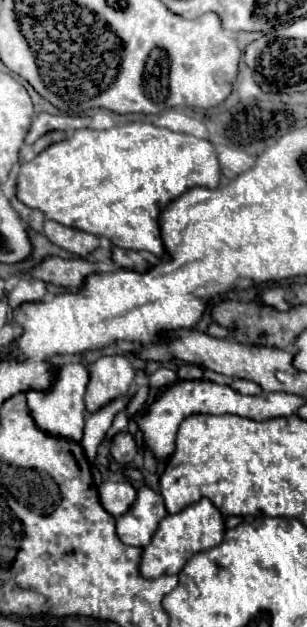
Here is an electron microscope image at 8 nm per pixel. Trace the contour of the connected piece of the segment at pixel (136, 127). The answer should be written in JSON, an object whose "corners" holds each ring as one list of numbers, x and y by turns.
{"corners":[[130,122,110,130,76,130,70,138,50,144,18,172,16,198,40,210,48,220,106,236,124,250,164,254,158,216,168,202,194,186,216,188,220,164,214,146,190,134,170,132,154,124]]}

